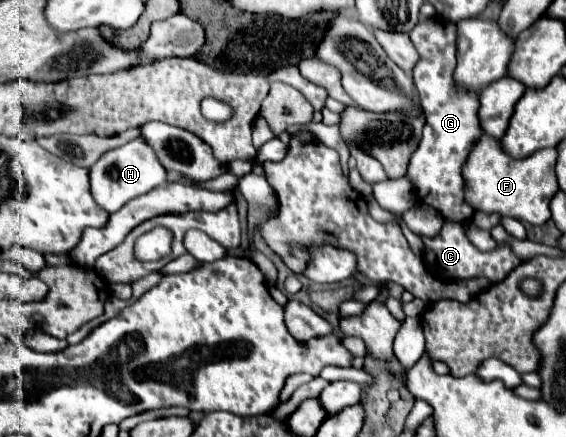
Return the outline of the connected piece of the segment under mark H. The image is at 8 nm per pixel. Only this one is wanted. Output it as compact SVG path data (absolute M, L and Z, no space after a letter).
M138 137L118 149L106 151L96 165L90 167L90 185L92 185L92 197L94 201L106 209L108 213L118 211L134 197L140 197L150 190L163 185L167 181L167 171L160 165L156 153L146 145L144 137Z

